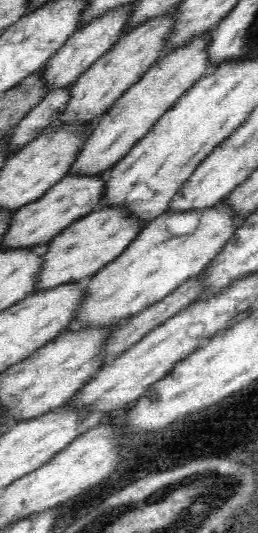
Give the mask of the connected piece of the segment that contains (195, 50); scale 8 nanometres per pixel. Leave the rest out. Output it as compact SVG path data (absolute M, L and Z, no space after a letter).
M210 31L192 37L184 47L162 55L154 65L117 99L116 105L98 119L96 125L89 133L84 145L77 153L71 165L70 175L74 176L100 176L108 174L132 148L137 141L145 136L153 125L166 111L186 93L196 81L209 72L209 59L207 47L211 40Z

